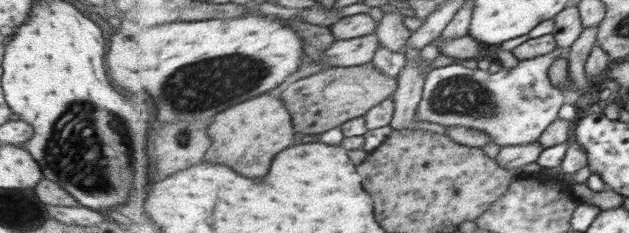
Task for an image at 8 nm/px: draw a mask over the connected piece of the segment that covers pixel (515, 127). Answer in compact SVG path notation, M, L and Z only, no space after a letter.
M558 46L549 54L519 60L513 68L501 68L497 78L495 74L455 63L437 67L427 74L416 118L445 127L461 126L486 132L501 148L533 144L558 120L559 110L567 102L565 91L551 82L549 70L558 58L569 58L569 52L569 48Z

